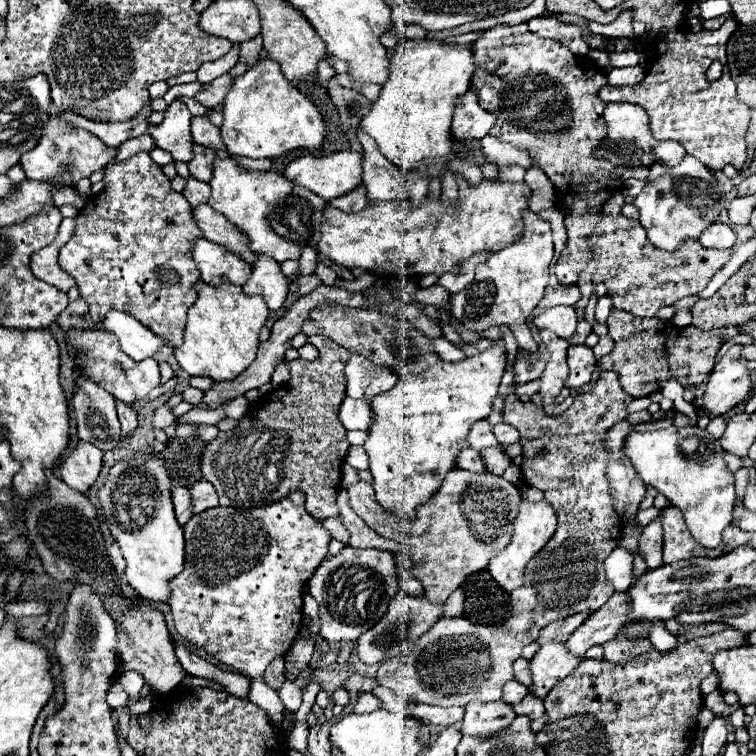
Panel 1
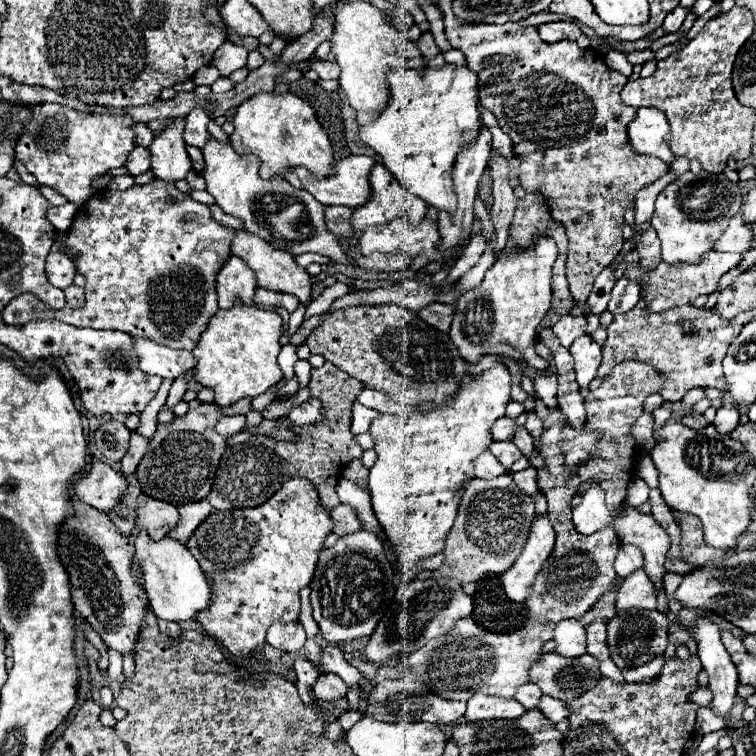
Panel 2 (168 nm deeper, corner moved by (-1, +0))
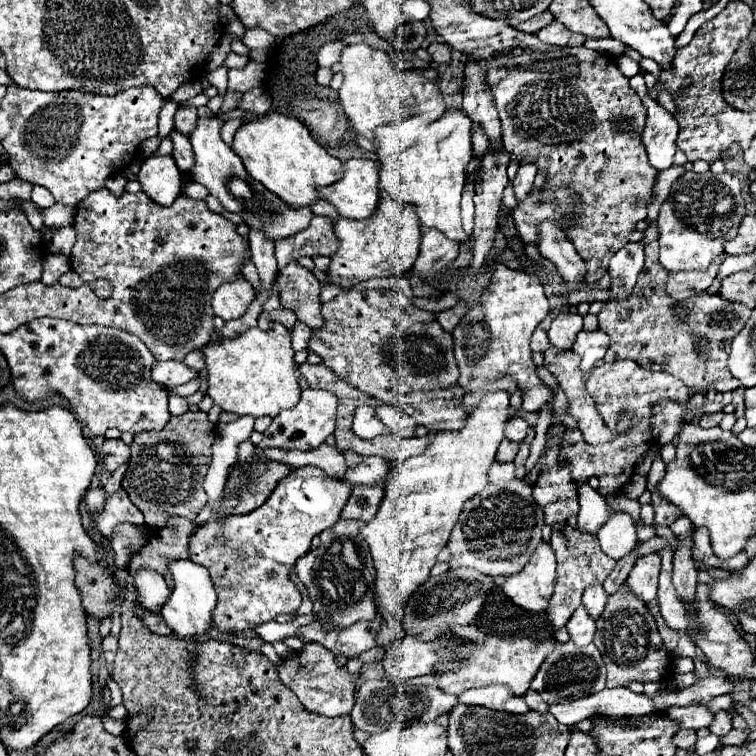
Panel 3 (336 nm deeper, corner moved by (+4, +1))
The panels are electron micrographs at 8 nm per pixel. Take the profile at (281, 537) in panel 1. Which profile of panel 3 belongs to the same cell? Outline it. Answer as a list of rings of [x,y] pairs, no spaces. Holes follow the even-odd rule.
[[[306,465],[294,469],[288,477],[284,477],[270,499],[248,515],[230,515],[224,521],[208,521],[198,527],[190,537],[190,561],[208,569],[214,589],[218,593],[218,603],[214,609],[214,627],[220,631],[244,631],[254,629],[260,623],[272,621],[280,613],[296,613],[300,607],[300,591],[290,581],[290,571],[298,557],[306,555],[310,549],[310,541],[314,535],[332,527],[354,489],[352,483],[336,477],[328,477],[322,469],[314,465]]]

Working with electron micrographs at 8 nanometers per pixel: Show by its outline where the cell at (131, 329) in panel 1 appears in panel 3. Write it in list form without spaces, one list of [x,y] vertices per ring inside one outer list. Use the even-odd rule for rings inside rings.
[[[158,361],[152,367],[152,379],[156,383],[164,385],[166,389],[184,385],[196,377],[198,377],[198,373],[190,367],[186,367],[182,361]]]

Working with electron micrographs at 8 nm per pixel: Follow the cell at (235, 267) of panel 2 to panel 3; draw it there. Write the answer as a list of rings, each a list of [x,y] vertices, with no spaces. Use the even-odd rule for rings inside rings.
[[[240,277],[240,279],[236,279],[232,283],[224,283],[222,287],[216,289],[216,293],[212,297],[212,309],[224,321],[240,319],[248,311],[248,305],[252,303],[254,295],[256,293],[254,293],[252,285],[244,277]]]

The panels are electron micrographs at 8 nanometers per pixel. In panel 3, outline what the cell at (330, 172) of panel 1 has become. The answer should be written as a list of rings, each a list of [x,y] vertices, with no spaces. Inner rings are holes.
[[[350,159],[344,163],[344,177],[320,189],[320,199],[332,203],[342,217],[370,219],[378,207],[378,163],[370,159]]]

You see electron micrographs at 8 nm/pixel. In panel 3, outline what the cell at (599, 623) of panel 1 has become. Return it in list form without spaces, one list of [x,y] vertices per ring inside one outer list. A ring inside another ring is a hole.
[[[648,553],[642,555],[634,569],[630,571],[626,585],[632,587],[632,591],[644,601],[652,601],[656,597],[658,589],[658,575],[660,575],[660,555],[658,553]]]

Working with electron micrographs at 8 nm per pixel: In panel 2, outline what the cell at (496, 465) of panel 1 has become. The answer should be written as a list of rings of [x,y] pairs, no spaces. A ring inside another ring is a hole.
[[[491,442],[491,448],[489,450],[499,460],[499,464],[503,464],[503,468],[507,468],[507,472],[511,470],[513,462],[523,456],[513,442]]]

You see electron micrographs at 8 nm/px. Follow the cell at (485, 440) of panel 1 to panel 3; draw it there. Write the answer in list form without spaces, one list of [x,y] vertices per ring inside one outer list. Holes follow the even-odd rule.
[[[510,419],[508,423],[506,423],[506,437],[510,439],[510,441],[518,441],[518,443],[522,443],[524,441],[524,437],[528,435],[528,431],[530,431],[530,425],[524,421],[524,419]]]

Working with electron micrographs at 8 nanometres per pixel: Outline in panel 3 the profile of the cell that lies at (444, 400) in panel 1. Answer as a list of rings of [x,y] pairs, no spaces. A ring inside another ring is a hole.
[[[486,393],[480,405],[468,415],[462,431],[430,433],[432,443],[424,455],[406,461],[392,461],[378,513],[360,529],[360,535],[370,547],[376,569],[374,603],[384,617],[376,639],[380,647],[390,647],[390,643],[398,643],[398,639],[406,635],[402,627],[404,605],[430,577],[436,557],[448,543],[464,503],[488,487],[488,469],[494,463],[498,443],[504,439],[506,421],[508,393]]]

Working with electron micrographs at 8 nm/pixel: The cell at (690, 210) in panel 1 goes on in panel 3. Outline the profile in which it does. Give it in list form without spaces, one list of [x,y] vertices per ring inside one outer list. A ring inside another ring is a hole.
[[[686,171],[678,181],[674,181],[668,199],[660,205],[658,227],[660,227],[660,263],[666,271],[706,271],[714,257],[724,253],[724,243],[738,233],[738,223],[744,217],[744,199],[740,195],[740,179],[732,173],[714,175],[712,171],[694,173]]]

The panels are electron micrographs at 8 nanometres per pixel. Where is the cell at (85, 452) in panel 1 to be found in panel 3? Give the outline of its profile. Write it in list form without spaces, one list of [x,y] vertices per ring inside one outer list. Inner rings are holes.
[[[124,489],[116,491],[112,497],[104,501],[104,511],[98,513],[96,519],[98,519],[98,529],[106,539],[112,539],[120,523],[130,523],[134,527],[140,527],[144,523],[142,511],[134,507],[134,503],[128,499]]]

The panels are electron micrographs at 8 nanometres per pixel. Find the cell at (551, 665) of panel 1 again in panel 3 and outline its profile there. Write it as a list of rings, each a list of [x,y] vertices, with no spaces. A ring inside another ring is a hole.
[[[580,605],[574,615],[570,617],[568,625],[566,625],[568,633],[570,633],[570,639],[576,643],[576,645],[588,645],[592,639],[594,639],[594,631],[596,631],[596,623],[594,619],[590,619],[588,611],[584,605]]]

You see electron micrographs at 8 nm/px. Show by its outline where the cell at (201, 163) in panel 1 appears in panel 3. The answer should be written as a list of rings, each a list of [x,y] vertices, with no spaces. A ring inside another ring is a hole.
[[[172,131],[170,133],[170,139],[174,143],[174,151],[172,151],[172,157],[174,157],[174,163],[180,167],[182,173],[188,173],[194,165],[194,151],[192,151],[192,143],[186,135],[180,135],[180,131]]]

